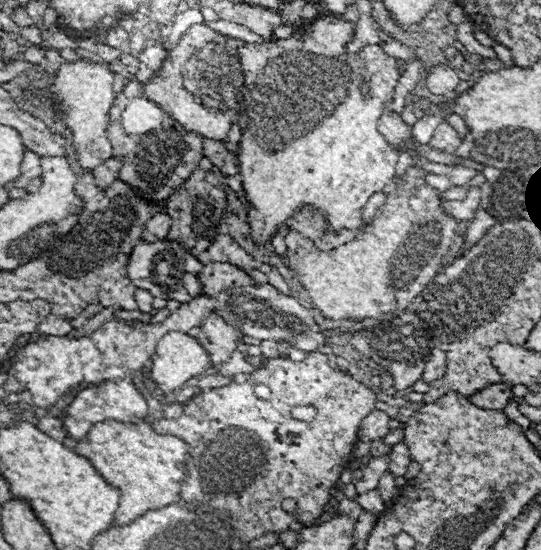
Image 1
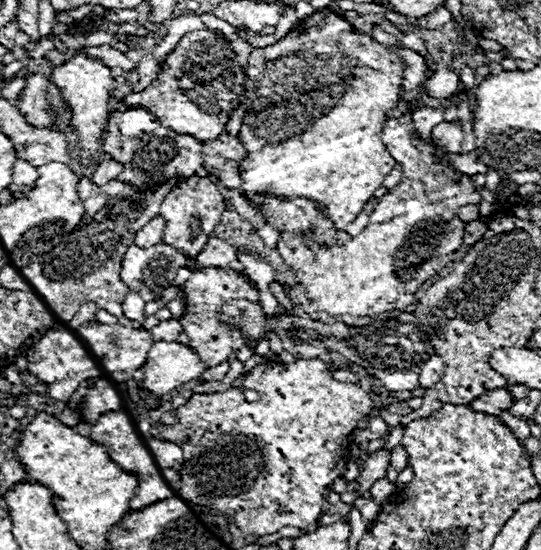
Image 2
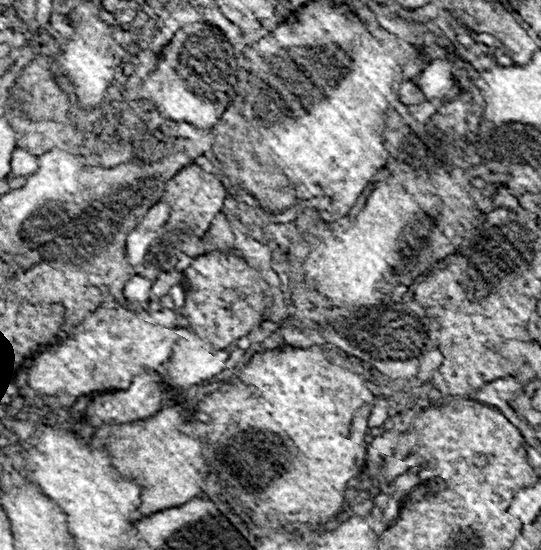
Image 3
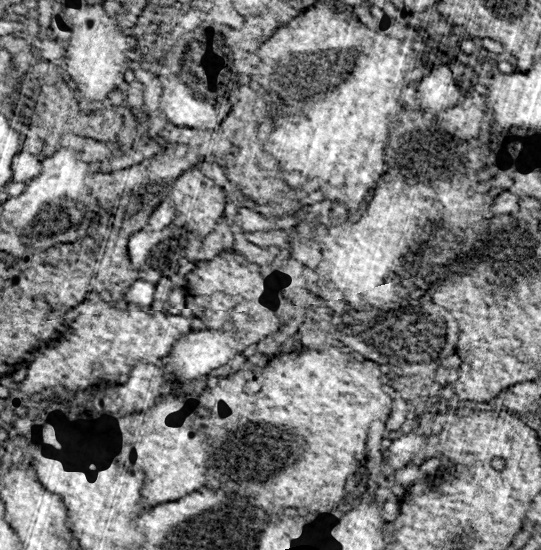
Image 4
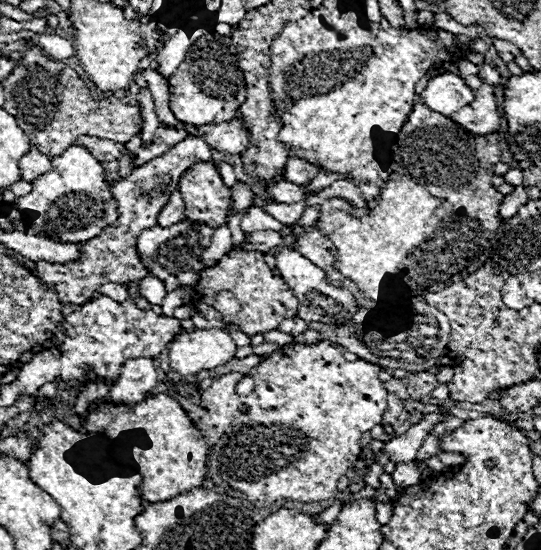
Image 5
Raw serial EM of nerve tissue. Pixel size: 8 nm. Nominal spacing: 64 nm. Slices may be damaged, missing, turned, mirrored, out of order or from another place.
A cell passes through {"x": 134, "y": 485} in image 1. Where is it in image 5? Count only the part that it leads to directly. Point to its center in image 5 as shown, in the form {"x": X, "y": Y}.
{"x": 157, "y": 437}

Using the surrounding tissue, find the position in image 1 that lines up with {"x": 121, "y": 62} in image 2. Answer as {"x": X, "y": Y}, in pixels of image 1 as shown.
{"x": 127, "y": 57}

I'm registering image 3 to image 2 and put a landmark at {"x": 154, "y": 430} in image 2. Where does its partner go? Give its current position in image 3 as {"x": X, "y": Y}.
{"x": 174, "y": 426}

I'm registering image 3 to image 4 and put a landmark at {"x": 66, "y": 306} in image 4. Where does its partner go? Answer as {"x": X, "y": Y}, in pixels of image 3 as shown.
{"x": 83, "y": 310}

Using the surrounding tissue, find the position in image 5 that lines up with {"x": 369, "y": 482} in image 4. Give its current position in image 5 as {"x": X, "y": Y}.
{"x": 361, "y": 483}

